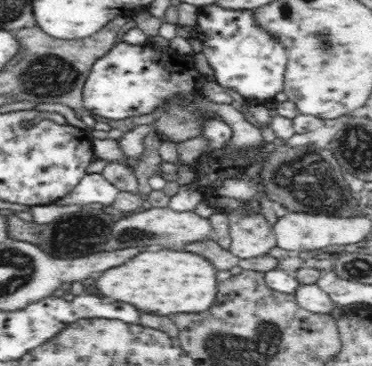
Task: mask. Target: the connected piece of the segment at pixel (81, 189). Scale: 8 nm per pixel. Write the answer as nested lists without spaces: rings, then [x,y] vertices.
[[[87,174],[69,195],[63,199],[59,199],[56,204],[89,205],[91,202],[97,202],[97,204],[110,208],[119,192],[102,174]]]

